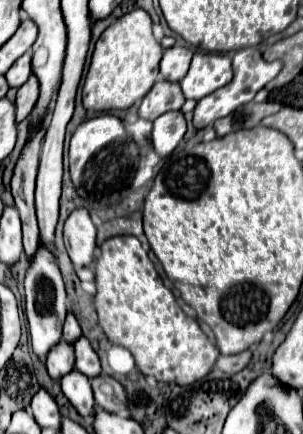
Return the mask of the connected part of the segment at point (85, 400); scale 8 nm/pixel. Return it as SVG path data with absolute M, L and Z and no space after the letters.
M72 370L60 378L60 388L64 396L70 400L70 404L82 414L82 416L94 416L94 398L90 392L90 380L78 372Z

